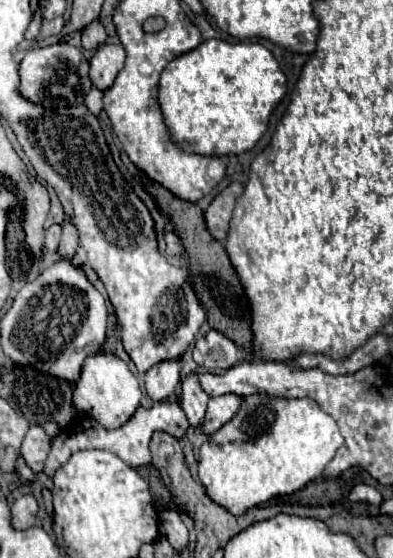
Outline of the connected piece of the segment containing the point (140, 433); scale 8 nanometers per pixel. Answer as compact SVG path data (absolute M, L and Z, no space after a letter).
M158 401L154 403L154 407L150 409L144 409L144 407L138 407L138 411L118 429L104 429L96 419L90 419L90 417L82 417L78 419L76 423L60 429L60 433L54 437L52 441L52 451L48 455L48 461L46 461L46 475L52 475L60 465L64 465L72 451L80 451L80 449L104 449L104 451L112 451L116 453L122 461L126 461L130 467L140 467L140 465L150 465L152 457L150 457L150 449L148 449L148 443L150 443L150 437L154 431L166 431L170 435L174 435L176 439L180 439L188 425L186 425L186 415L182 413L182 407L176 403L176 401Z

